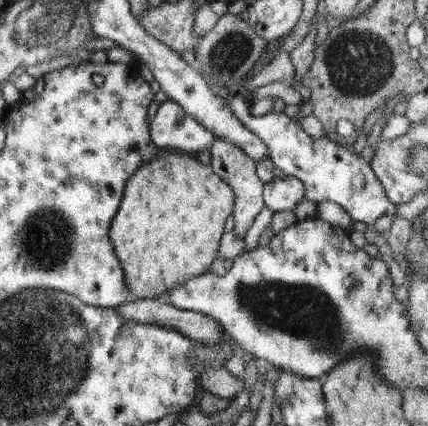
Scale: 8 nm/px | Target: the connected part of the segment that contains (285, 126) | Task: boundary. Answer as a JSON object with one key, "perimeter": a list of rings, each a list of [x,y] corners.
{"perimeter":[[[233,93],[224,98],[229,110],[253,133],[256,133],[268,147],[268,157],[273,165],[286,175],[294,175],[303,182],[305,197],[315,204],[323,201],[334,201],[341,205],[353,221],[366,223],[368,227],[383,215],[396,215],[397,206],[385,195],[379,178],[356,152],[349,152],[345,146],[320,137],[313,139],[301,126],[299,121],[287,116],[284,112],[269,113],[254,117],[241,94]]]}

